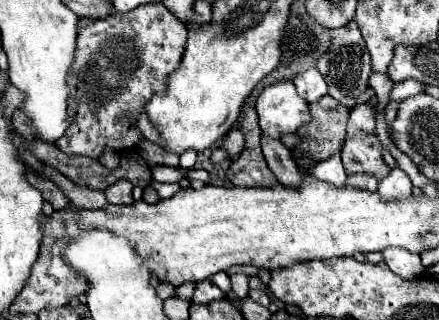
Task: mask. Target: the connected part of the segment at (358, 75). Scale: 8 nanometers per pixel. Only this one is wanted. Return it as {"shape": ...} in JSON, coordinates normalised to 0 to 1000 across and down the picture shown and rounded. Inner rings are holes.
{"shape":[[[793,69],[793,81],[774,81],[770,94],[756,94],[756,138],[747,150],[747,169],[738,169],[724,188],[724,225],[738,238],[747,263],[747,294],[765,306],[774,325],[788,338],[802,338],[815,313],[815,300],[838,275],[838,244],[847,225],[843,181],[838,181],[838,150],[829,144],[829,119],[811,81],[811,69]],[[774,156],[784,169],[784,194],[774,194]]]}

